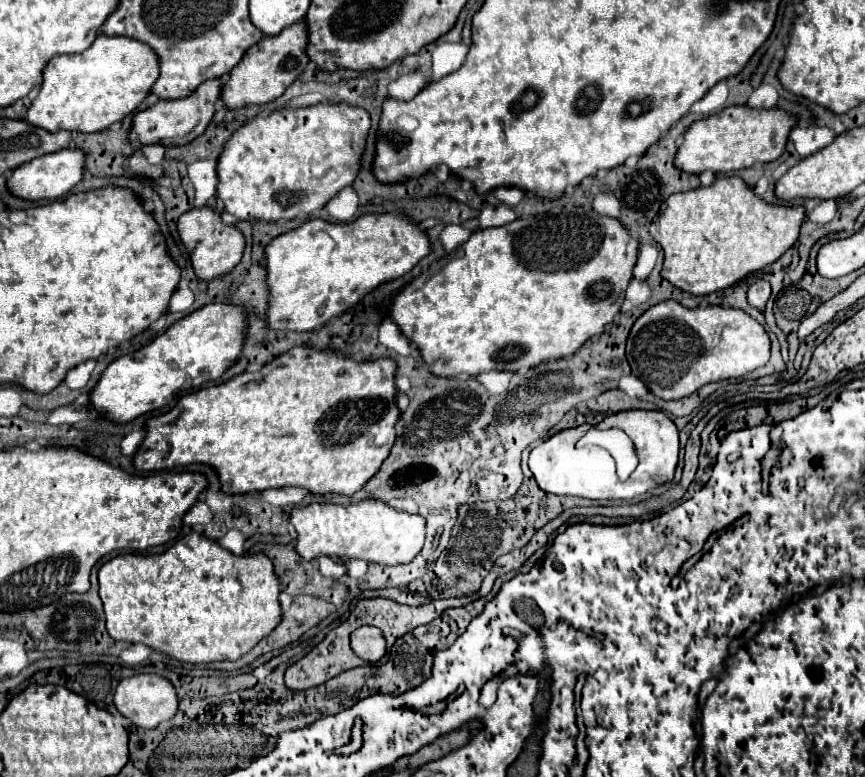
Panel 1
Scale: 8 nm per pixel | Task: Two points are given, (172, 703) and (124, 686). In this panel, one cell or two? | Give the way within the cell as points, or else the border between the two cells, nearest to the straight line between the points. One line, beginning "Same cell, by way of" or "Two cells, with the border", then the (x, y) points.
Same cell, by way of (150, 694)

